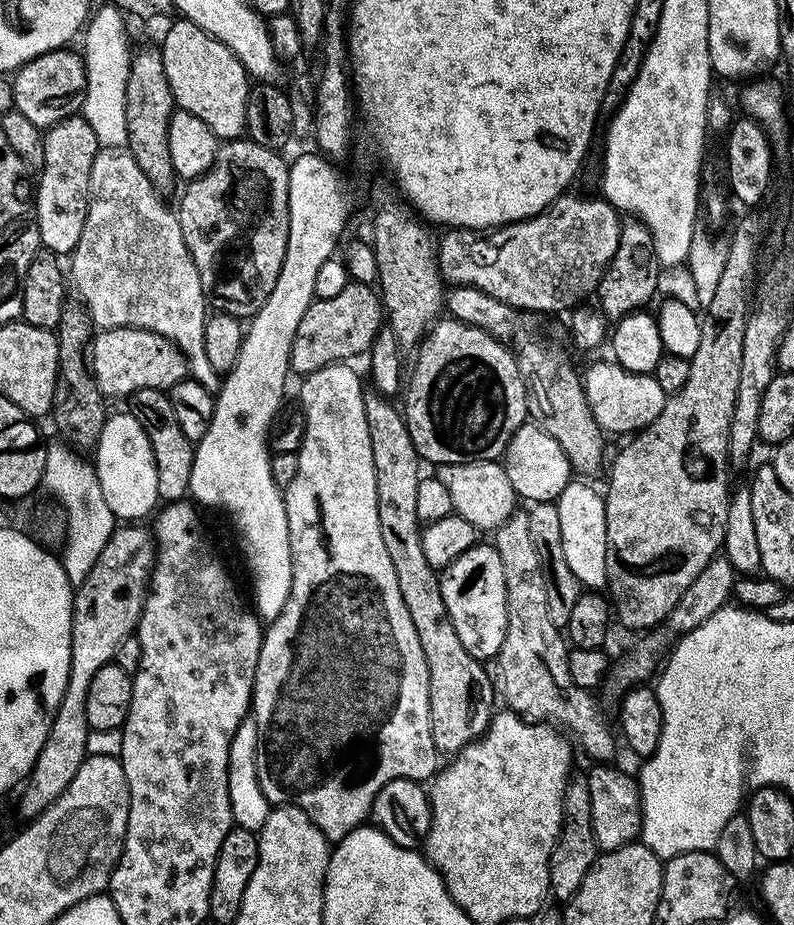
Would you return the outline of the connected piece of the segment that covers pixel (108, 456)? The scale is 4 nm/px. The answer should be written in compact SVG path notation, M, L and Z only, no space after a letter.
M124 410L105 419L99 441L96 443L92 465L102 489L106 506L122 522L138 522L157 509L160 502L158 494L157 463L142 426L131 411Z

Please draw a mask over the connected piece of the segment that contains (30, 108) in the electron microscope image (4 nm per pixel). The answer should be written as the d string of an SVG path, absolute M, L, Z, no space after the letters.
M65 46L35 56L21 68L17 68L11 77L13 109L30 118L30 122L34 122L34 126L42 130L47 130L60 120L81 111L88 78L83 55L79 51L71 52L70 49L71 47Z

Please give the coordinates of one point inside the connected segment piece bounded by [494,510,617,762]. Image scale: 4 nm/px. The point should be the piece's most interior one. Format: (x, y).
(535, 680)

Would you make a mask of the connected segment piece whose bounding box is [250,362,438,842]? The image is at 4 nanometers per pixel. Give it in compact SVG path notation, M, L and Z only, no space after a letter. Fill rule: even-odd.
M337 362L337 363L334 363L334 364L327 364L327 365L326 365L326 366L325 366L325 367L324 367L324 368L319 368L319 369L318 369L318 370L314 370L314 371L313 371L313 372L310 372L310 373L307 373L307 375L305 375L305 376L304 376L304 377L303 377L303 380L304 380L304 385L302 385L302 386L301 386L301 388L300 388L300 400L298 400L298 404L299 404L299 407L301 407L301 408L303 408L303 410L304 410L304 417L305 417L305 418L306 418L306 434L305 434L305 435L304 435L304 441L303 441L303 442L302 442L302 446L301 446L301 447L300 447L300 451L299 451L299 453L298 453L298 474L294 474L294 482L290 482L290 483L289 483L289 484L288 484L288 487L287 487L287 488L285 488L285 489L283 489L283 493L284 493L284 509L285 509L285 510L286 510L286 522L287 522L287 523L288 523L288 537L289 537L289 538L290 538L290 550L291 550L291 551L292 551L292 581L291 581L291 582L290 582L290 598L286 598L286 606L282 606L282 614L278 614L278 618L277 618L277 619L276 619L276 620L274 620L274 621L271 621L271 623L269 623L269 624L268 624L268 625L267 625L267 628L266 628L266 631L265 631L265 633L264 633L264 641L263 641L263 642L262 642L262 650L261 650L261 651L260 651L260 653L259 653L259 654L258 654L258 666L257 666L257 667L256 667L256 673L255 673L255 674L254 674L254 682L253 682L253 683L252 683L252 707L251 707L251 709L250 709L250 716L251 716L251 719L252 719L252 720L253 720L253 721L254 721L254 723L255 723L255 725L256 725L256 733L257 733L257 734L258 734L258 746L257 746L257 747L256 747L256 773L257 773L257 774L258 774L258 786L262 786L262 794L266 794L266 798L267 798L267 799L268 799L268 802L269 802L269 805L272 805L272 806L295 806L295 807L298 807L298 808L300 808L300 809L302 809L302 811L304 811L304 813L306 813L306 814L307 814L307 815L308 815L308 817L310 817L310 818L311 818L311 820L312 820L312 821L313 821L313 822L314 822L314 826L316 826L316 827L317 827L317 828L318 828L318 830L320 830L320 831L321 831L321 832L322 832L322 834L323 834L323 835L324 835L324 837L325 837L325 838L326 838L326 839L328 839L328 841L329 841L329 842L335 842L335 841L338 841L338 840L341 840L341 839L342 839L342 838L346 838L346 834L350 834L350 833L351 833L351 832L352 832L352 831L354 831L354 830L355 830L355 829L356 829L356 828L358 828L358 827L361 827L361 825L363 825L363 824L364 824L364 823L365 823L365 821L367 821L367 820L368 820L368 819L369 819L369 816L370 816L370 813L371 813L371 811L372 811L372 803L373 803L373 802L374 802L374 798L375 798L375 797L376 797L376 795L377 795L377 794L378 794L378 790L382 790L382 786L386 786L386 782L394 782L394 781L395 781L395 780L397 780L397 779L398 779L398 778L406 778L406 779L407 779L407 780L419 780L419 781L421 781L421 782L428 782L428 781L431 781L431 779L432 779L432 777L433 777L433 776L435 776L435 775L436 775L436 773L437 773L437 771L438 771L438 763L437 763L437 764L436 764L436 759L438 759L438 753L437 753L437 750L436 750L436 747L435 747L435 746L434 746L434 734L433 734L433 733L432 733L432 727L431 727L431 726L430 726L430 698L429 698L429 697L428 697L428 671L427 671L427 670L426 670L426 658L425 658L425 657L424 657L424 655L423 655L423 654L422 654L422 642L418 642L418 630L414 630L414 622L410 622L410 610L406 610L406 602L402 602L402 590L398 590L398 574L394 574L394 562L390 562L390 553L388 553L388 551L386 551L386 545L384 545L384 544L383 544L383 543L382 543L382 530L378 530L378 486L377 486L377 485L376 485L376 483L375 483L375 482L374 482L374 453L373 453L373 452L371 452L371 450L370 450L370 426L366 426L366 406L365 406L365 405L364 405L364 394L365 394L365 391L366 391L366 388L365 388L365 385L364 385L364 386L362 386L362 385L360 385L360 376L359 376L359 374L358 374L358 373L356 373L356 372L355 372L355 370L354 370L354 369L352 369L352 367L353 367L353 365L352 365L352 364L351 364L351 363L348 363L348 362Z

